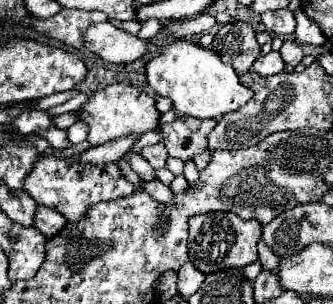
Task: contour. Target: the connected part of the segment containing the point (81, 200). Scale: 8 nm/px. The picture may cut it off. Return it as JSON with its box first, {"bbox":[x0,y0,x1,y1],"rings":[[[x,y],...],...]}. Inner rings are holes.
{"bbox":[24,156,134,222],"rings":[[[40,156],[24,182],[24,190],[40,204],[58,210],[68,222],[78,222],[94,204],[116,200],[134,192],[134,186],[120,174],[116,164],[82,166],[74,158]]]}

